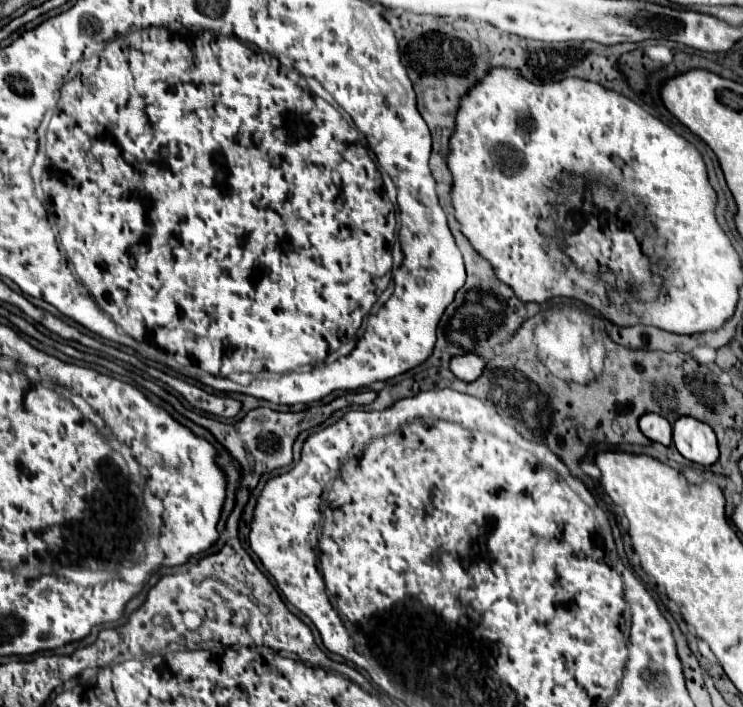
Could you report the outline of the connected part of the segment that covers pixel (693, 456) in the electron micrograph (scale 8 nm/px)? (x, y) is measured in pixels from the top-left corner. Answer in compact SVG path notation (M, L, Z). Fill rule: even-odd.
M681 417L673 423L673 445L685 459L697 465L709 467L719 459L713 429L701 421L693 421L693 417Z

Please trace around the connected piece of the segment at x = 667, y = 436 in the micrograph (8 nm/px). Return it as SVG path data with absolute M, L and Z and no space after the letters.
M645 413L645 417L639 419L639 429L647 439L665 447L671 445L671 423L663 417L657 417L655 413Z

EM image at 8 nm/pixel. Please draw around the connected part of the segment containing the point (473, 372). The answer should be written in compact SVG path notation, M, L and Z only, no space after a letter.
M467 353L465 357L455 357L455 359L453 359L451 371L453 371L455 377L459 377L461 381L475 381L477 377L483 375L485 365L487 365L487 363L485 363L485 357Z

